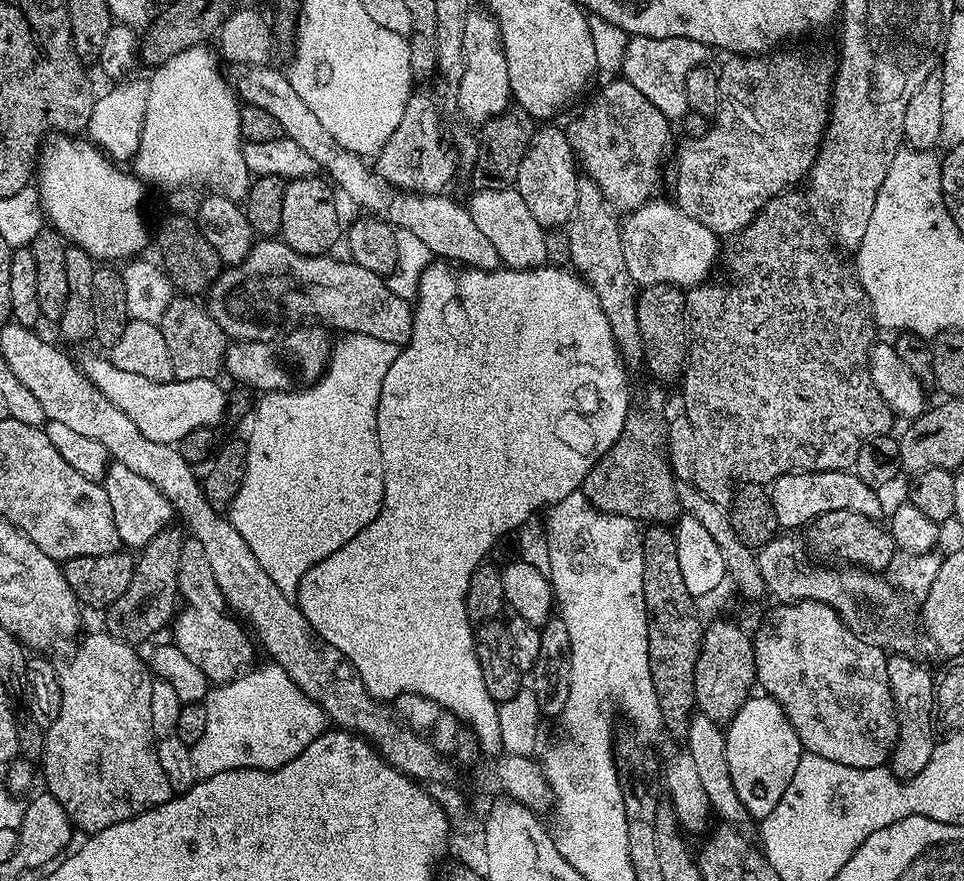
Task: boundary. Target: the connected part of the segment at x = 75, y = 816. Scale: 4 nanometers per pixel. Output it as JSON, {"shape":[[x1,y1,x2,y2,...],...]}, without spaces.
{"shape":[[107,630,99,631,92,632,89,636,81,635,75,641,77,644,61,660,57,659,55,661,58,686,60,687,60,709,58,714,52,719,51,724,47,725,44,734,44,755,38,761,39,767,44,767,44,780,48,783,45,784,47,792,54,798,58,798,58,802,62,802,62,810,66,810,66,814,71,818,73,825,79,831,81,828,84,834,101,832,118,822,126,822,146,810,162,806,165,802,172,799,174,795,170,782,166,782,166,774,162,770,162,762,158,762,156,739,150,726,150,690,154,679,153,673,146,667,145,661,144,664,140,661,140,656,136,653,139,651,133,645,128,644,124,640,114,638]]}

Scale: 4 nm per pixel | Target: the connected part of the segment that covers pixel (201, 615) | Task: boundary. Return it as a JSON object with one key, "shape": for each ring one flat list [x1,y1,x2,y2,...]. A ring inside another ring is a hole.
{"shape":[[181,607,171,621,171,632,171,643,175,644,178,650,182,650,182,654,186,654,186,658,190,658,190,662,194,662,194,666,198,666,198,670,202,670,202,674,206,674,206,678,213,685,236,679,253,663,253,641,249,633,227,611]]}

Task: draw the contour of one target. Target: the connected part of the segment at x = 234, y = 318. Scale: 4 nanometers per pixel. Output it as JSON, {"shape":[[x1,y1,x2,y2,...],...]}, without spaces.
{"shape":[[260,238,242,262,225,267,220,277,212,283,206,293,208,313,222,326,222,330,233,341,259,340,271,341,279,337,280,323,289,320,289,325,300,326,305,322,315,322,325,329,337,328,340,334,366,334,370,338,382,338,403,346,412,333,412,309,409,301,402,299,390,290,387,279,376,272,353,264,351,259,335,260,335,255,307,256,298,254,280,238]]}

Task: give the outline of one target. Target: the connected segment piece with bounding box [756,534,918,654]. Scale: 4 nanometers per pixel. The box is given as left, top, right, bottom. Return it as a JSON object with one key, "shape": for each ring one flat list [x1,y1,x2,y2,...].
{"shape":[[777,535,775,540,756,552,756,565,760,568,767,595,772,595,776,602,822,602,834,609,845,626,867,644,873,644,892,654,908,654,913,651,911,648,916,644,916,632,918,636,918,620,914,612,912,617,912,612,908,609,909,601,890,581,865,568,825,566,820,562,811,564,804,557,799,542,792,536,795,535]]}

